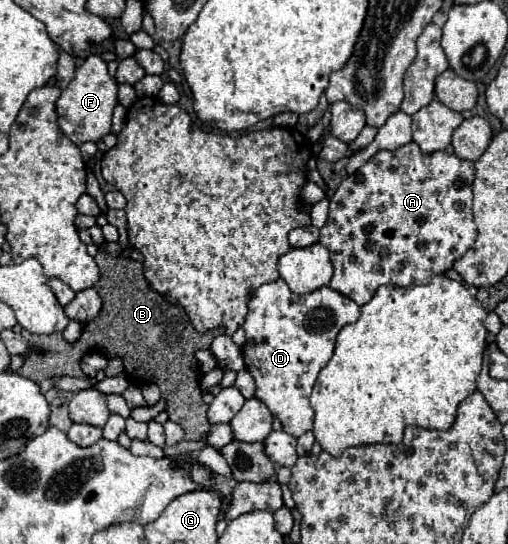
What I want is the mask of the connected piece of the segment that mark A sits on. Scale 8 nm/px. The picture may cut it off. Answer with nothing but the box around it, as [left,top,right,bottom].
[321,143,477,305]

